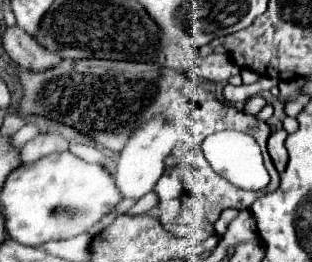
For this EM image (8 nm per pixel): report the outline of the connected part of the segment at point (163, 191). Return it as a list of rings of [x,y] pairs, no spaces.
[[[165,170],[165,174],[161,176],[161,180],[159,180],[157,186],[155,186],[155,192],[157,192],[157,196],[159,196],[161,200],[181,196],[181,182],[179,182],[179,176],[171,176],[171,174],[167,174],[167,170]]]

